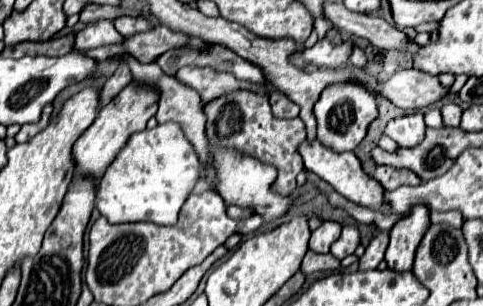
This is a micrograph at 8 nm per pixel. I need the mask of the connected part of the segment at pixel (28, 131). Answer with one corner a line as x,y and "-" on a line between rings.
46,105
38,123
26,123
26,125
22,125
20,131
18,131
18,135
16,135
16,141
18,141
18,143
26,143
26,141
30,141
36,133
40,133
42,129
46,129
46,125
48,125
48,121
50,121
50,117
52,117
52,109
54,109
52,105

